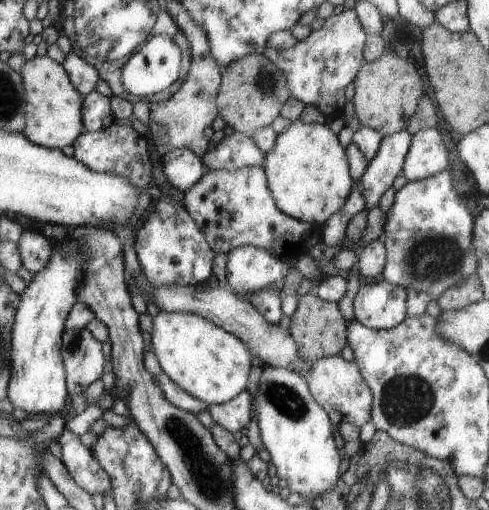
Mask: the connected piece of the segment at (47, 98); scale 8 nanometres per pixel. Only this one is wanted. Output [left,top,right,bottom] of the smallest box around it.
[20,55,85,149]

